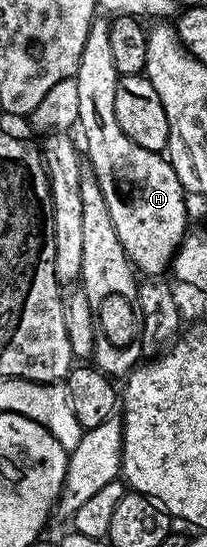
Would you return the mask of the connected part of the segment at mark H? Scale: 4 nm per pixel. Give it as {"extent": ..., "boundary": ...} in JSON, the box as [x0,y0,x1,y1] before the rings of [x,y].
{"extent":[74,17,189,277],"boundary":[[[96,17],[89,25],[85,49],[81,49],[81,65],[74,78],[78,94],[77,130],[87,142],[85,159],[90,174],[94,175],[97,185],[101,185],[109,217],[113,217],[113,229],[117,229],[117,237],[132,268],[139,273],[144,271],[147,274],[144,276],[159,277],[170,268],[175,252],[189,231],[185,192],[168,159],[158,151],[141,149],[141,145],[125,137],[121,125],[117,125],[113,93],[117,91],[119,77],[109,46],[109,22]]]}

